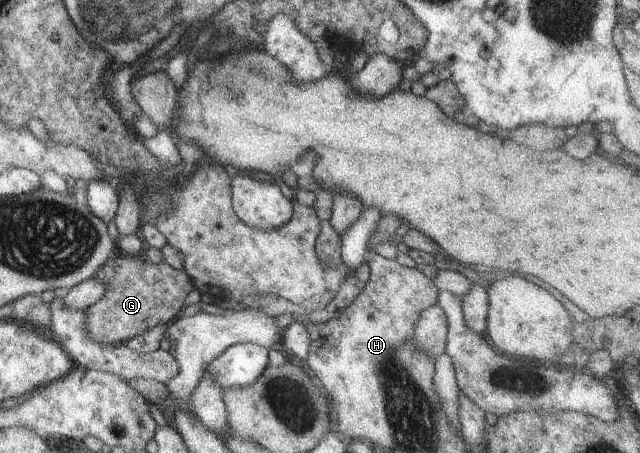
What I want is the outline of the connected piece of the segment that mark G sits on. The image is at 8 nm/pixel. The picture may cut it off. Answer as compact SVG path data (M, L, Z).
M113 254L95 275L106 283L106 293L86 308L86 331L92 341L104 345L125 343L156 325L171 323L181 315L188 293L195 289L185 271L176 271L166 263L156 265L139 256Z

